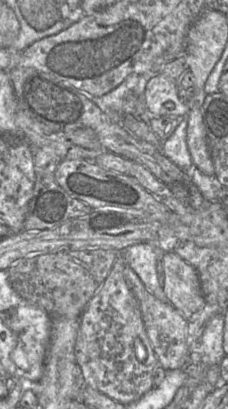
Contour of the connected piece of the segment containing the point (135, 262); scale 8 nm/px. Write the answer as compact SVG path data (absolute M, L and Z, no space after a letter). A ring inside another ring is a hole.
M142 242L125 249L123 257L126 265L136 273L146 289L158 300L168 302L157 276L158 250L152 244Z

